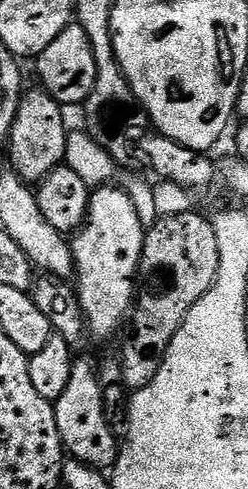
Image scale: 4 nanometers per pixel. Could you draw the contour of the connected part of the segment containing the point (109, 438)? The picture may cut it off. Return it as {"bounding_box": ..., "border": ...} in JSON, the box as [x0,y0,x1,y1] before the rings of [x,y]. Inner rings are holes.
{"bounding_box":[54,361,119,471],"border":[[[75,361],[72,376],[68,380],[68,388],[64,388],[64,396],[54,403],[56,428],[60,428],[60,436],[65,453],[75,462],[88,464],[94,470],[109,471],[118,460],[119,439],[114,439],[112,425],[106,418],[104,387],[99,382],[99,371],[90,362]]]}

